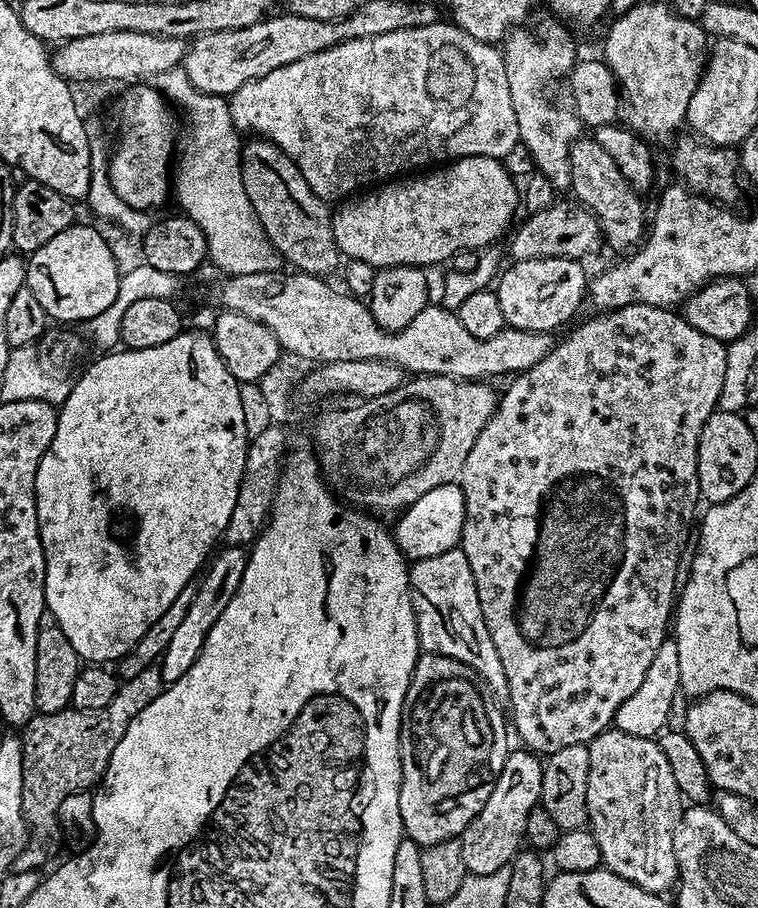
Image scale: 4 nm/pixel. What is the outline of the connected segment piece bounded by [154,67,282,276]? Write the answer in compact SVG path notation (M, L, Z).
M183 67L171 68L155 76L154 87L159 92L163 92L177 109L184 108L184 116L182 112L182 147L178 152L180 173L177 176L175 173L174 176L174 200L176 196L177 202L184 207L181 209L191 220L198 222L202 234L206 234L211 263L216 263L228 276L277 271L282 264L281 257L262 230L256 212L250 206L250 198L246 198L246 186L242 182L242 170L240 169L242 136L232 121L228 100L209 92L198 91L190 82Z

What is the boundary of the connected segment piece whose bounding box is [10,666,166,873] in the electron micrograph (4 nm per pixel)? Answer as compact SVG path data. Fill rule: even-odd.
M153 666L142 670L142 674L138 674L138 678L123 681L116 692L114 702L110 702L110 706L106 706L102 710L80 712L69 706L63 712L37 714L28 721L22 732L24 741L22 746L22 818L29 836L28 841L24 844L24 849L22 849L22 844L19 851L13 855L10 865L13 873L32 872L47 858L48 839L51 838L52 832L54 836L58 806L62 806L62 802L66 802L66 798L70 798L70 794L95 789L103 781L110 758L114 754L118 742L122 742L122 734L126 734L126 726L130 726L132 719L146 705L154 702L154 698L158 698L158 694L163 692L165 687L159 667Z

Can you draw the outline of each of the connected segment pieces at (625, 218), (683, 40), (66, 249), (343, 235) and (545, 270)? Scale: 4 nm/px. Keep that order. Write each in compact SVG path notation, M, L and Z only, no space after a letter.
M581 136L571 146L570 164L571 195L576 195L573 197L600 221L603 243L612 248L628 249L639 245L646 236L646 212L644 216L641 193L633 188L622 170L618 170L610 154L598 145L595 137Z
M665 1L644 2L624 13L611 26L604 40L602 56L616 76L627 107L628 104L632 107L626 120L627 127L637 134L647 133L652 137L668 136L679 124L683 125L688 115L688 103L690 98L694 98L694 90L700 84L709 52L710 40L701 25L695 20L682 19Z
M77 222L71 228L62 230L62 234L54 234L46 246L38 246L38 250L27 257L27 288L34 290L38 302L42 302L42 310L53 321L81 320L87 322L102 314L106 306L118 298L118 282L122 268L116 265L116 256L104 236L96 228Z
M463 156L460 160L451 161L447 167L440 166L411 178L396 178L381 183L378 190L353 195L340 206L333 211L332 225L336 245L348 260L370 262L377 270L399 264L429 266L440 264L443 260L444 263L451 261L454 253L461 248L483 250L489 244L497 243L501 239L499 236L509 231L516 208L518 212L518 184L501 161L489 156Z
M565 256L509 263L509 268L507 265L499 273L494 288L498 303L502 305L505 325L527 332L552 332L562 327L586 300L590 280L587 275L584 277L584 268L580 264L583 263L579 259L567 260Z

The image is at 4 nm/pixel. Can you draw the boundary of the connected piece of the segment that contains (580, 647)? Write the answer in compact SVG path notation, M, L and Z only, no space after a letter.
M630 304L621 308L610 308L599 314L592 314L585 324L580 324L564 341L553 343L552 349L534 366L530 366L525 372L513 375L507 381L508 389L502 392L496 405L496 413L486 422L482 434L478 434L478 442L474 442L474 450L466 458L466 466L462 466L460 488L466 498L466 518L462 526L462 538L459 547L464 549L466 562L470 562L470 570L474 574L474 582L478 590L478 602L482 606L482 618L494 638L494 647L498 649L498 658L502 658L502 670L506 670L506 682L508 683L506 695L508 704L512 707L510 712L510 724L520 735L520 740L525 749L537 754L547 754L562 750L562 746L578 746L579 744L591 744L599 732L605 731L615 721L618 706L642 686L642 678L646 678L646 670L650 662L654 662L654 654L658 654L658 646L669 635L670 621L674 616L674 605L678 600L678 580L676 575L680 572L680 555L684 552L684 543L688 540L688 523L696 512L696 503L701 503L700 487L698 486L698 438L702 438L702 426L706 426L706 418L710 418L712 412L717 411L720 395L724 392L724 383L728 380L728 348L725 341L718 338L710 338L710 334L702 334L690 322L684 320L679 311L671 308L659 308L649 304Z

